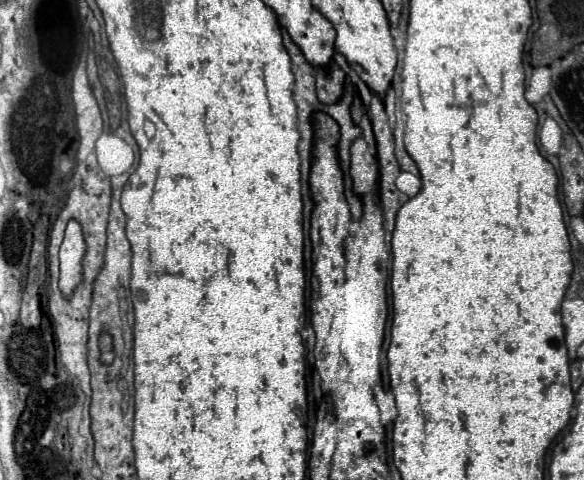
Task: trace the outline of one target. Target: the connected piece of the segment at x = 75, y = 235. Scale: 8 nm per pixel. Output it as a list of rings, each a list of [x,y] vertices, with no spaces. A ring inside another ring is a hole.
[[[71,219],[65,229],[63,243],[59,247],[59,289],[65,299],[73,295],[77,285],[83,283],[83,257],[85,257],[87,245],[83,237],[83,229],[79,221]]]

